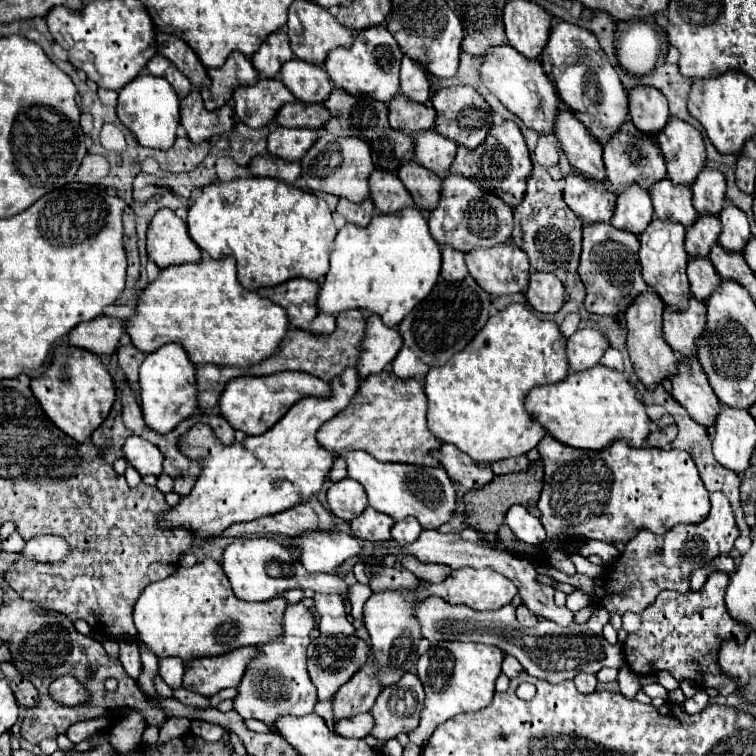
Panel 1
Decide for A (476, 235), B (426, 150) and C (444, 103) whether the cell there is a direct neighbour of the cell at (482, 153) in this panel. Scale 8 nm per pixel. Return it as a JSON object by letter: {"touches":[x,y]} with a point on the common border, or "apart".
{"A":{"touches":[482,189]},"B":{"touches":[453,159]},"C":{"touches":[478,145]}}

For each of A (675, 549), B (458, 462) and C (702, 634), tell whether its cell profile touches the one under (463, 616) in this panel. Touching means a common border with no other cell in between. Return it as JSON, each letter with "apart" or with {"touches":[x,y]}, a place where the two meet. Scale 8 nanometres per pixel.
{"A":{"touches":[605,609]},"B":"apart","C":{"touches":[624,655]}}

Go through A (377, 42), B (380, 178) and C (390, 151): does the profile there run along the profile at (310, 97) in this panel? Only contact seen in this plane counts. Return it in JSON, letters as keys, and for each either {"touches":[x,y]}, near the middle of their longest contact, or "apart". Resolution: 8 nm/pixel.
{"A":{"touches":[328,75]},"B":"apart","C":{"touches":[329,95]}}

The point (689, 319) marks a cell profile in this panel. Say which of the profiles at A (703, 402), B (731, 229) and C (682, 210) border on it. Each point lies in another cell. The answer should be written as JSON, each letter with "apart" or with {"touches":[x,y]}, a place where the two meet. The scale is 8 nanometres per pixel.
{"A":{"touches":[688,356]},"B":"apart","C":"apart"}

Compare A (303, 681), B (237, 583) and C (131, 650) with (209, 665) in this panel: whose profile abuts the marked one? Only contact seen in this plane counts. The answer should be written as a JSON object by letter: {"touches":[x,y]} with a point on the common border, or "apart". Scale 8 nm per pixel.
{"A":{"touches":[246,665]},"B":"apart","C":"apart"}

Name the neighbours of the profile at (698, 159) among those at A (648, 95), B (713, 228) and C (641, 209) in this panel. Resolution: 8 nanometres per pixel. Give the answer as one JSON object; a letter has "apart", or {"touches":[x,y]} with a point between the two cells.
{"A":{"touches":[663,128]},"B":"apart","C":"apart"}

